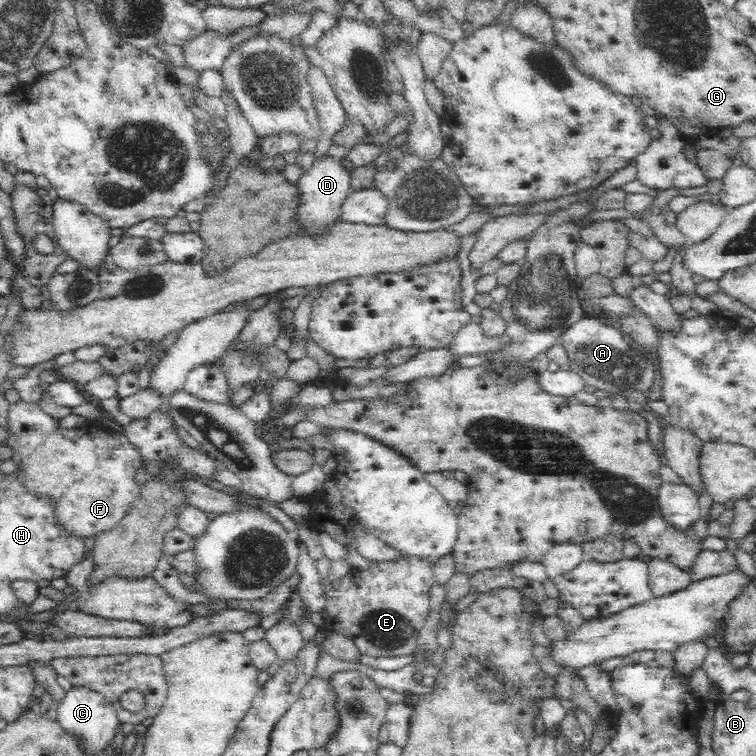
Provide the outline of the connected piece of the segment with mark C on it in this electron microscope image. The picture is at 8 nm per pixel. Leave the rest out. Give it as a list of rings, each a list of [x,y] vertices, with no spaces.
[[[72,686],[66,698],[60,702],[57,712],[56,721],[78,741],[78,749],[86,755],[103,753],[106,747],[110,747],[110,742],[120,726],[119,718],[111,703],[96,692],[84,687]]]

